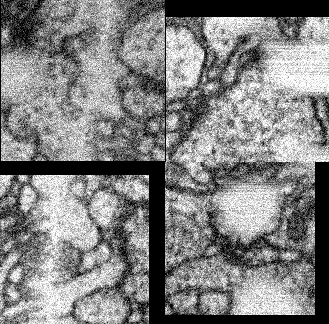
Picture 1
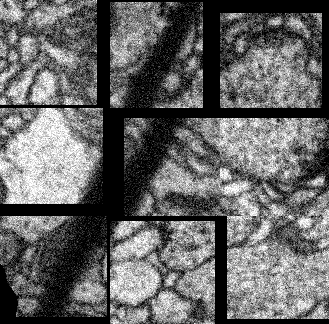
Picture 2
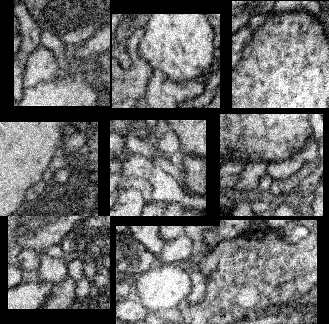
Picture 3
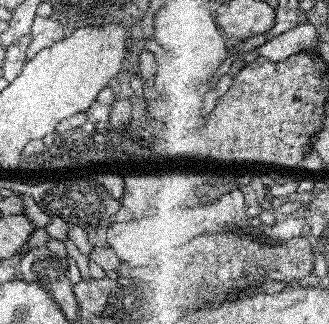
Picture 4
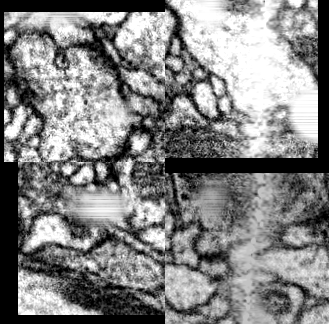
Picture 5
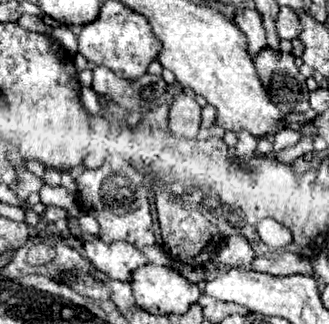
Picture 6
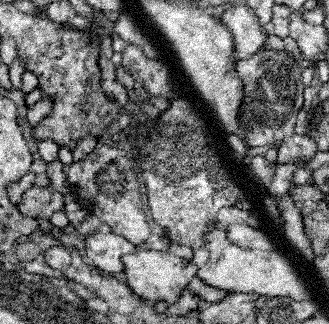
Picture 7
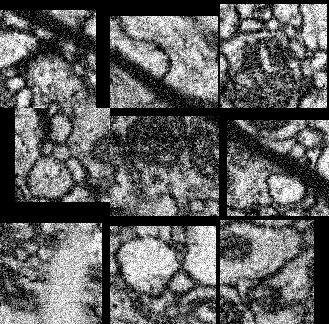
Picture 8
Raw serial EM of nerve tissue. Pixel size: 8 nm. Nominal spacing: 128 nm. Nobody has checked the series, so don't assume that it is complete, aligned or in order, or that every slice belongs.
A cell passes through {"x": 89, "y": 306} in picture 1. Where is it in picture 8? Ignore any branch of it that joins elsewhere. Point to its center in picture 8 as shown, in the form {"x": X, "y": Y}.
{"x": 149, "y": 264}

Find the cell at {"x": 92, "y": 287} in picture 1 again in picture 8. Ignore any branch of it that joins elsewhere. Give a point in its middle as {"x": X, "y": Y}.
{"x": 96, "y": 246}

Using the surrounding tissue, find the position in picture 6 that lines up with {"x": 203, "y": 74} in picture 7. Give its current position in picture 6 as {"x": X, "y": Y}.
{"x": 213, "y": 57}

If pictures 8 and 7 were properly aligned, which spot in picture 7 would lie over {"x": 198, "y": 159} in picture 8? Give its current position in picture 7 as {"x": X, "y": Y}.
{"x": 207, "y": 169}

